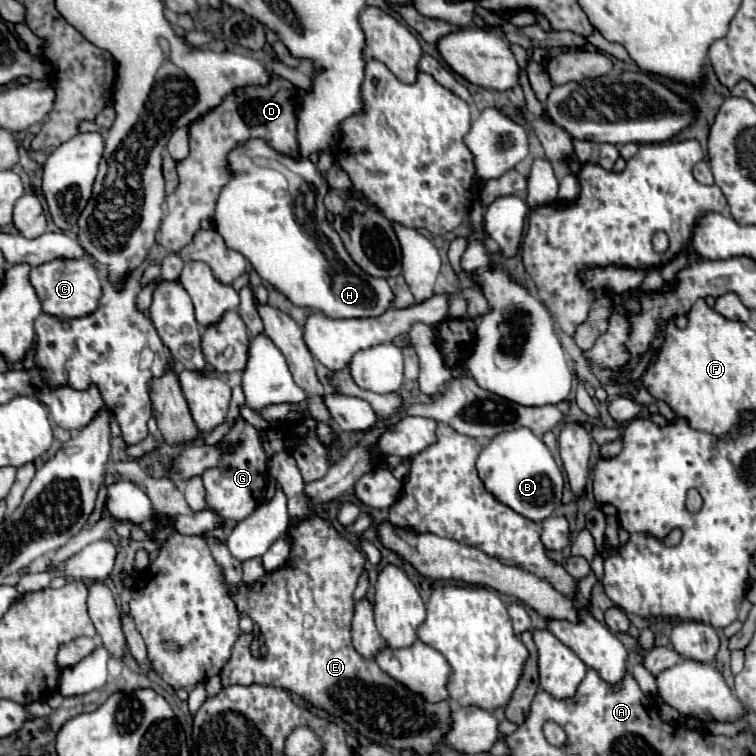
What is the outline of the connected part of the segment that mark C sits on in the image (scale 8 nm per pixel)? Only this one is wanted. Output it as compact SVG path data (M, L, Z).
M88 257L80 259L54 259L50 263L32 267L30 281L42 301L42 311L56 317L84 317L96 311L102 295L102 281L96 267Z

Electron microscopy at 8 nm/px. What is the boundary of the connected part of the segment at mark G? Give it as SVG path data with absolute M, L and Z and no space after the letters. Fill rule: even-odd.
M238 419L234 423L232 431L222 439L224 449L226 449L226 445L234 445L234 451L226 451L222 455L222 461L218 467L204 471L202 481L204 481L206 493L208 493L208 497L206 497L208 507L226 519L224 527L226 527L226 533L230 533L238 521L246 519L258 507L262 489L266 485L264 475L268 475L268 465L266 465L266 453L262 449L262 441L260 441L260 433L244 419Z

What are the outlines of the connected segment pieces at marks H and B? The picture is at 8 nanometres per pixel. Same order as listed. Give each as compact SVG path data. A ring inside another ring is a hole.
M250 139L234 149L228 155L228 161L234 177L218 197L214 227L224 237L226 245L234 251L240 251L264 281L274 285L282 295L296 303L296 307L318 309L332 319L378 317L392 307L394 293L388 281L364 275L364 271L360 271L360 267L356 267L352 257L346 253L342 239L330 227L326 219L326 207L322 203L324 195L328 193L328 183L310 159L280 155L262 139ZM272 159L276 159L280 165L270 165Z
M526 427L494 435L490 443L480 451L476 459L476 471L488 493L492 493L500 503L508 505L526 519L540 523L560 505L564 485L562 471L558 469L544 441Z

